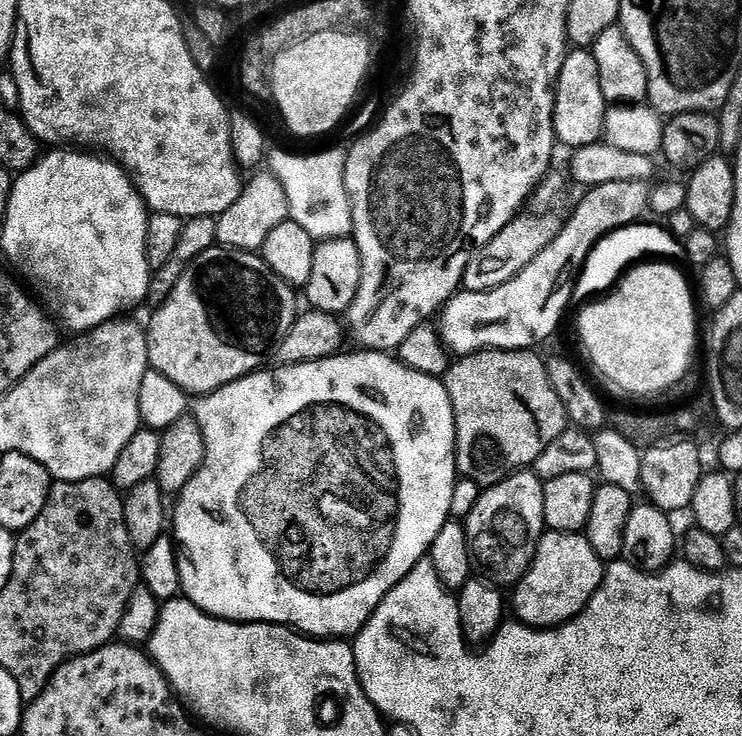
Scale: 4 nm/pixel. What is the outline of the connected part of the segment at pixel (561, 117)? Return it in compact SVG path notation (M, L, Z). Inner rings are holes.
M569 51L562 66L562 74L556 83L554 130L557 141L563 147L565 144L568 150L601 143L605 139L604 116L609 107L602 94L602 82L598 78L598 62L594 62L591 51Z

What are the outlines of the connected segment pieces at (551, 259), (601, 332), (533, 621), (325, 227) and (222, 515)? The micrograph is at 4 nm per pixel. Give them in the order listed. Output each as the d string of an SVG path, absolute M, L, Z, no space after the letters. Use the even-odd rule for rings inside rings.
M642 181L606 182L583 193L580 205L566 220L560 233L510 282L481 292L459 291L439 313L438 331L440 342L453 357L469 356L485 352L488 348L498 350L532 350L536 340L548 340L560 328L564 311L569 311L572 291L588 255L603 236L637 223L643 212L649 211L650 188Z
M644 262L633 267L624 273L622 279L613 287L612 291L593 299L591 302L579 309L576 320L576 328L580 331L580 340L584 343L584 348L588 351L588 356L592 359L592 364L609 380L612 384L617 384L624 392L629 392L632 396L648 396L654 398L660 392L665 392L670 386L674 386L679 380L689 372L692 365L692 351L696 348L696 304L694 299L694 288L688 285L688 280L679 272L679 267L668 262Z
M545 531L541 536L534 558L526 570L526 574L514 586L516 592L510 596L510 608L516 611L515 619L519 623L528 625L529 628L555 628L561 624L573 620L585 606L590 598L598 590L598 586L604 581L605 561L594 554L587 535L578 532L554 532Z
M332 148L329 152L316 152L313 156L295 156L292 152L273 151L267 157L266 164L273 176L282 182L286 190L286 202L288 203L288 215L295 224L302 226L306 234L319 242L322 240L343 240L352 236L352 207L348 201L348 191L344 181L344 157L345 149Z
M355 350L356 352L341 351L335 356L327 356L314 362L302 362L301 364L282 364L279 366L265 367L244 376L241 380L230 382L218 390L211 392L209 396L201 396L195 401L194 415L198 426L202 426L202 438L206 442L206 458L202 466L190 482L175 497L176 509L170 512L170 535L176 545L176 561L178 562L178 574L180 575L180 587L183 595L194 606L198 606L209 616L216 616L219 620L231 620L233 622L247 621L249 624L282 624L303 632L305 636L313 638L352 638L366 626L366 622L374 614L374 610L414 570L414 566L420 560L429 555L434 538L438 538L438 530L450 522L451 498L458 479L456 470L456 423L454 422L454 410L450 402L450 394L446 394L446 386L443 379L430 374L422 374L418 370L406 367L399 358L387 352L370 352L367 350Z

